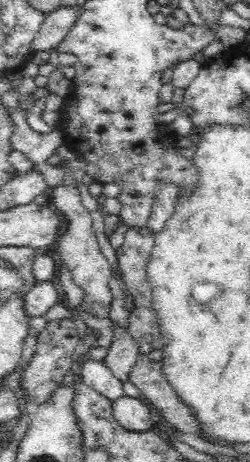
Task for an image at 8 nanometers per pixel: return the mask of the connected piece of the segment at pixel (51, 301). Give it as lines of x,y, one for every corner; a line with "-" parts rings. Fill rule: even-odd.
55,280
37,282
25,294
25,311
28,316
43,316
56,303
64,300
63,293

